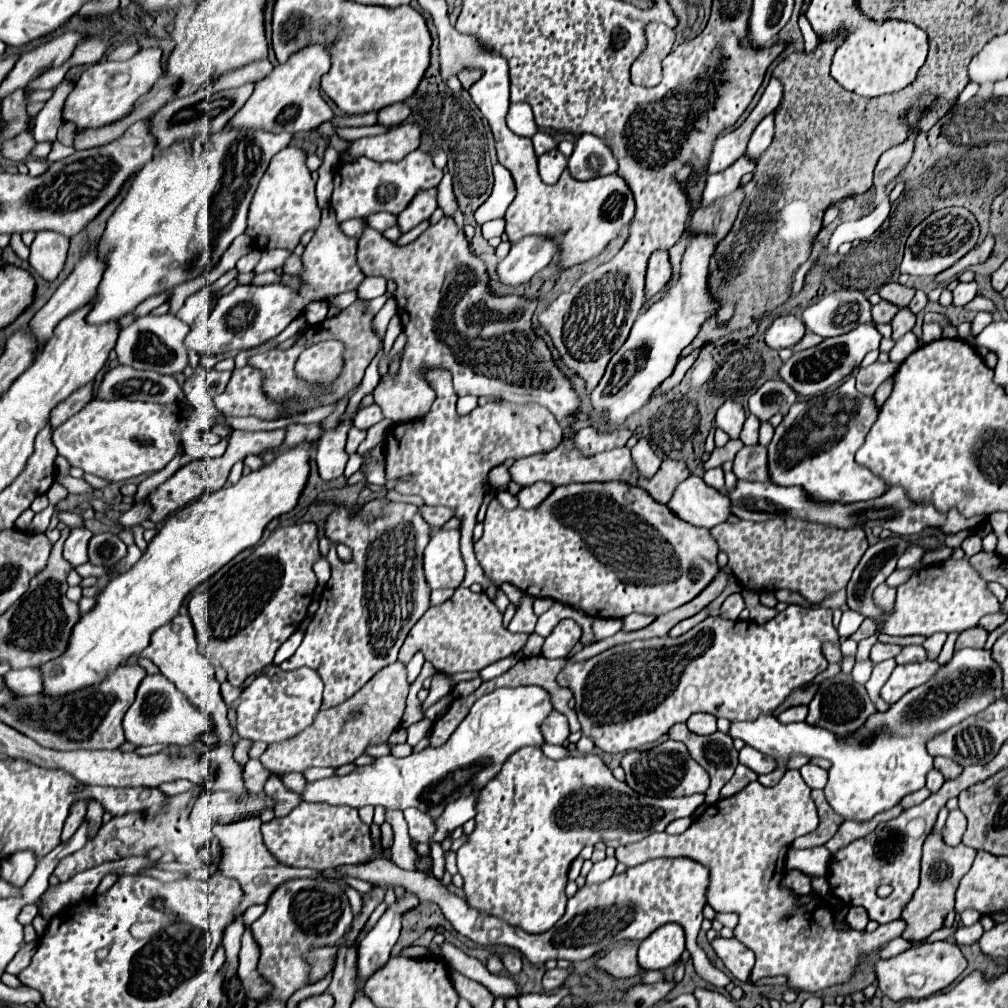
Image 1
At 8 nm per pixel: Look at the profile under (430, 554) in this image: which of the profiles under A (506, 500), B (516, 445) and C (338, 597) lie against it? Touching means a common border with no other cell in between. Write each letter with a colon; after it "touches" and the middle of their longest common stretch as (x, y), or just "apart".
A: apart
B: touches (461, 557)
C: touches (422, 563)

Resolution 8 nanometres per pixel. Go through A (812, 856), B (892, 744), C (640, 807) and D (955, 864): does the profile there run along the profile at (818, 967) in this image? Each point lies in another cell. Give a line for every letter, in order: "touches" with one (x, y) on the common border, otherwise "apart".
A: touches (786, 857)
B: touches (771, 785)
C: touches (649, 835)
D: touches (905, 926)

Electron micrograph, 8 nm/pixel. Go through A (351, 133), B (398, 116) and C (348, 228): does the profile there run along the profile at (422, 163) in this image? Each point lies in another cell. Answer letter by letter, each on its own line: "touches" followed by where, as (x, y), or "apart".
A: apart
B: apart
C: touches (352, 218)

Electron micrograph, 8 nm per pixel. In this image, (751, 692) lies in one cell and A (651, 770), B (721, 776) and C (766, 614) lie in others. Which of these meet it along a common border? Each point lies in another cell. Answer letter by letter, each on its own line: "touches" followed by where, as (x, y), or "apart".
A: touches (634, 749)
B: touches (674, 724)
C: touches (765, 621)

